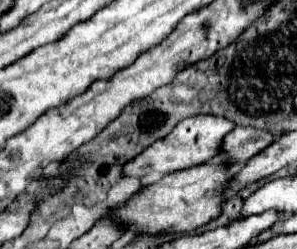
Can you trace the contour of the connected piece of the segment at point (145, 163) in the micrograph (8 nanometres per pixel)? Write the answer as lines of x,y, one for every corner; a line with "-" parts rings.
199,114
193,118
185,118
183,122
179,122
175,126
175,130
157,140
153,146
145,148
145,152
141,152
137,158
133,158
125,168
125,176
137,176
141,180
149,180
149,178
157,178
157,176
165,176
177,170
185,170
197,164
205,164
211,158
215,158
217,154
221,154
221,142
225,138
227,132
231,132
235,128
235,122
229,122
223,116
207,116
207,114

